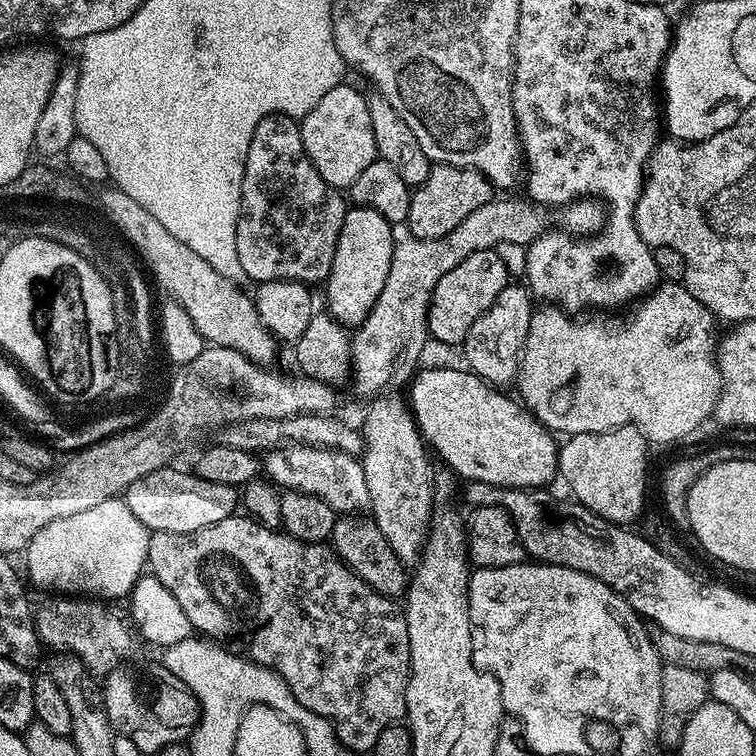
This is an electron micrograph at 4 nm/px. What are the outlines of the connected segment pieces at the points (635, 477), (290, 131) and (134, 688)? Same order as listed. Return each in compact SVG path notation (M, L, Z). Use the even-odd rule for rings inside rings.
M631 424L621 428L611 428L605 432L587 432L568 436L558 448L558 476L568 483L570 491L576 495L577 505L583 506L593 516L600 516L612 524L631 525L631 520L640 516L644 508L644 487L648 484L648 451L650 445L641 432Z
M277 114L258 122L244 159L240 217L236 223L238 259L242 262L242 270L246 270L248 280L299 280L309 286L315 286L319 280L320 283L327 281L338 234L349 207L345 193L327 184L322 174L314 170L310 158L304 153L300 125L293 117Z
M163 663L148 664L145 668L124 667L128 666L113 668L102 680L104 709L113 732L130 738L145 754L187 741L200 721L196 695Z

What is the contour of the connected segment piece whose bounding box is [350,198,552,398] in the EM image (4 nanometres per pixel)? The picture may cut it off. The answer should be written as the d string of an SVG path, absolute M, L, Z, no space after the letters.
M494 198L486 202L486 206L478 206L474 214L469 214L460 225L454 226L450 234L442 234L442 238L430 238L429 240L413 240L402 238L396 240L396 249L390 258L390 274L386 274L386 286L382 286L382 294L378 294L378 302L370 310L370 314L351 333L352 342L352 370L350 384L356 387L360 396L375 398L387 393L391 384L407 385L417 371L416 363L424 352L424 347L430 344L428 334L428 307L430 298L434 294L434 286L442 282L442 274L450 274L462 258L470 258L478 250L487 248L495 249L499 243L512 242L527 246L536 241L544 232L549 231L552 216L547 207L533 202L531 199L524 200L500 200Z

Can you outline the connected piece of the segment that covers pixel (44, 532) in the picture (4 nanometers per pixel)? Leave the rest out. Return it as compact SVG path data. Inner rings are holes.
M113 498L99 502L90 510L42 526L26 549L28 576L40 588L49 588L52 594L75 594L80 598L95 598L101 602L113 602L129 595L140 579L148 562L148 537L150 533L126 506L123 499Z

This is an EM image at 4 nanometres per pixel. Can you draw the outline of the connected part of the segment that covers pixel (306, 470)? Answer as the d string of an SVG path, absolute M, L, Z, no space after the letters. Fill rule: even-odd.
M306 444L281 446L263 457L262 472L273 485L290 492L316 496L329 504L337 514L360 514L370 504L364 465L355 455Z

